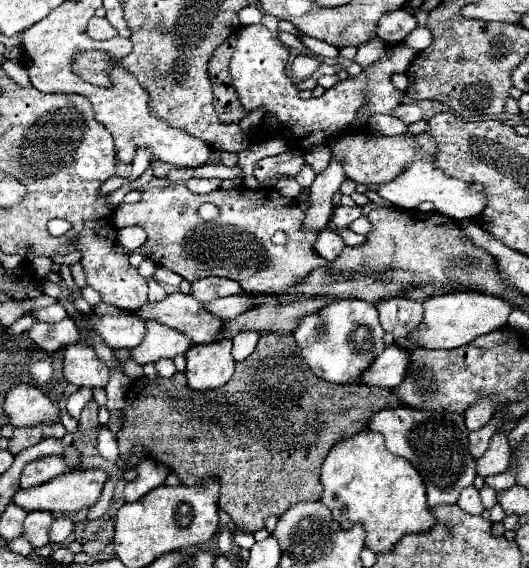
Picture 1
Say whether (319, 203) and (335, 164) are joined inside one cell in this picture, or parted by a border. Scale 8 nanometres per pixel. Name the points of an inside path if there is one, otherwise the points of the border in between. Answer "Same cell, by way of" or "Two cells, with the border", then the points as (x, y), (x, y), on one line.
Same cell, by way of (328, 185)

